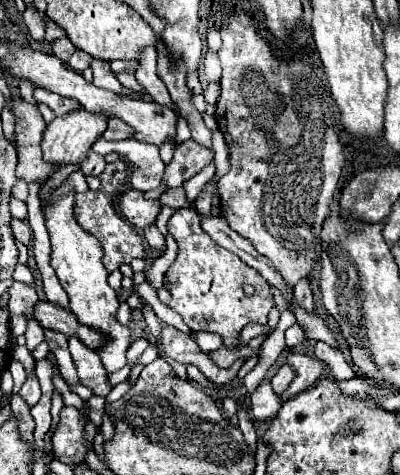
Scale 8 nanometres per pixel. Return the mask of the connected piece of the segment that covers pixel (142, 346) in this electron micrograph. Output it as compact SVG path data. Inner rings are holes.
M135 339L135 341L129 345L129 349L127 349L127 361L129 361L129 365L135 365L137 357L147 349L147 345L149 345L147 339Z

